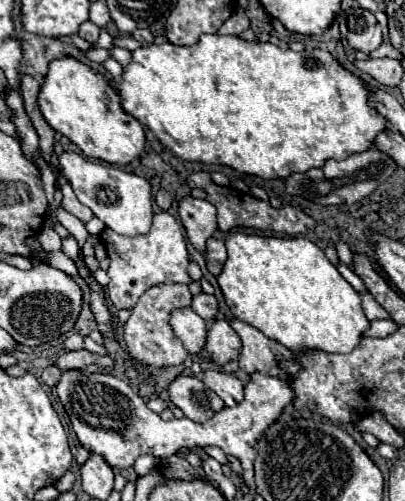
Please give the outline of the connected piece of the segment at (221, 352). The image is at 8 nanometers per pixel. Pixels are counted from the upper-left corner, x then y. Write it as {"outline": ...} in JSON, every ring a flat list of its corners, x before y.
{"outline":[[215,319,207,333,205,349,209,351,215,365,225,365,227,361,233,361,239,357,241,339,225,319]]}

